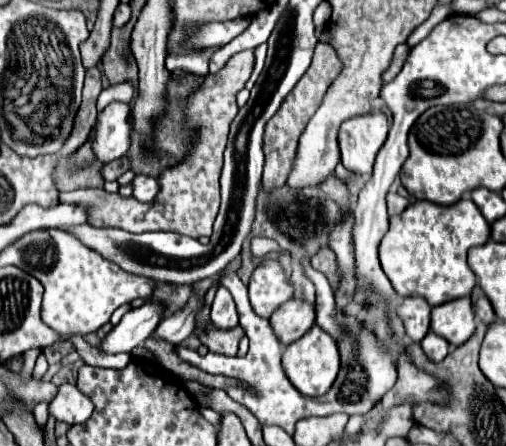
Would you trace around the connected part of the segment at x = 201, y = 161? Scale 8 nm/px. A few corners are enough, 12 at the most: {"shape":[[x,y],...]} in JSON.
{"shape":[[233,55],[187,101],[191,155],[161,175],[153,203],[105,189],[91,203],[93,227],[211,235],[235,95],[255,65]]}

